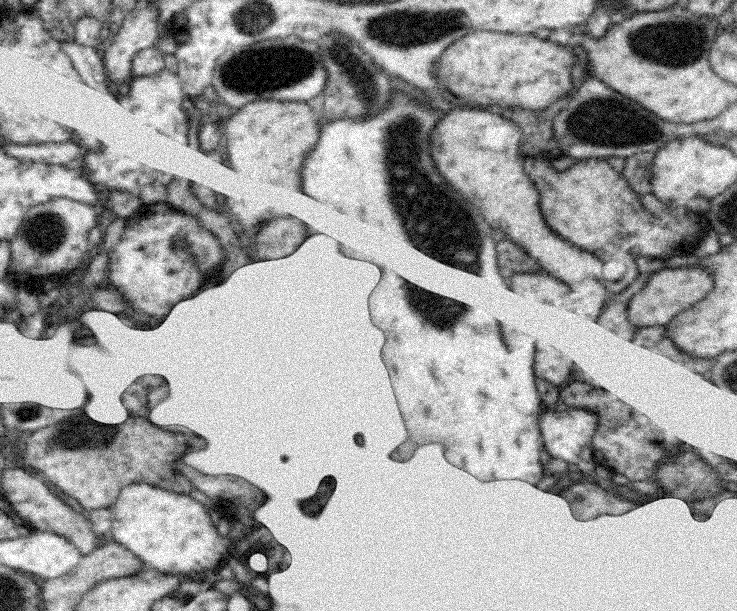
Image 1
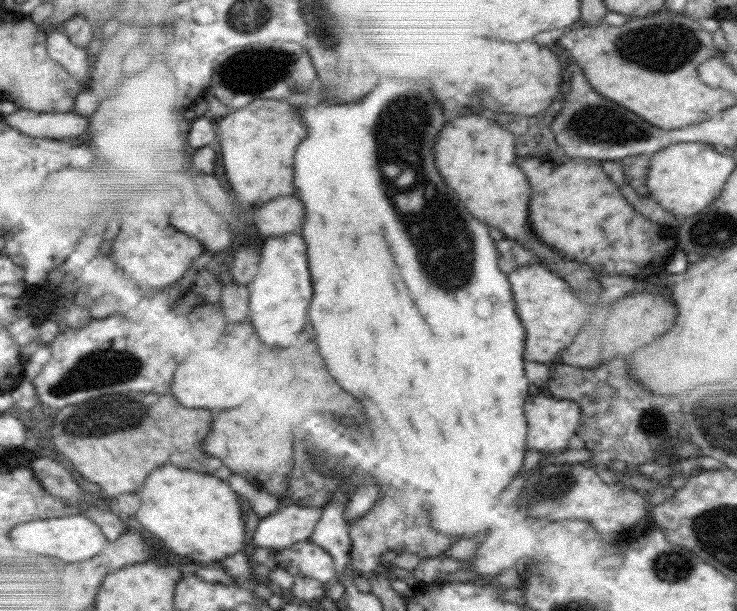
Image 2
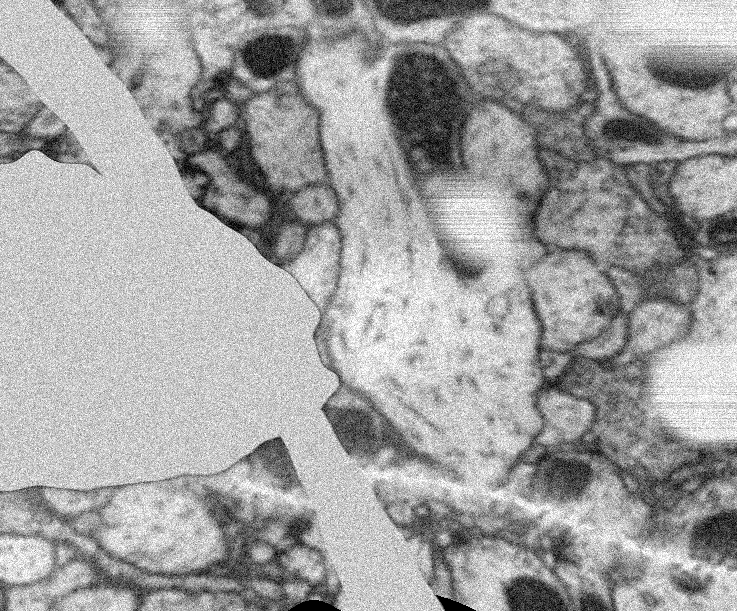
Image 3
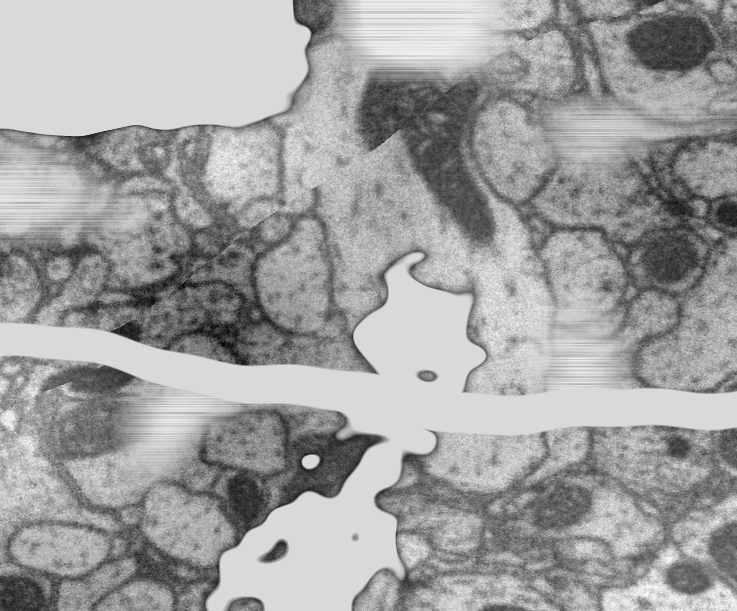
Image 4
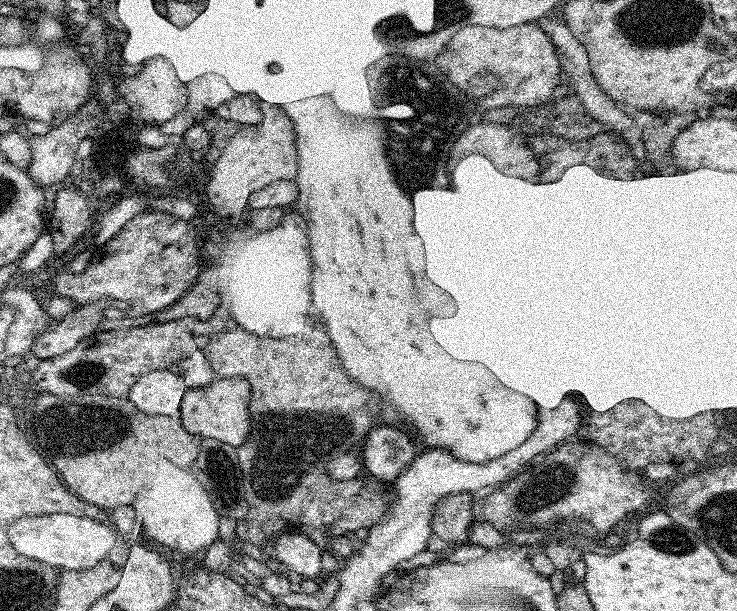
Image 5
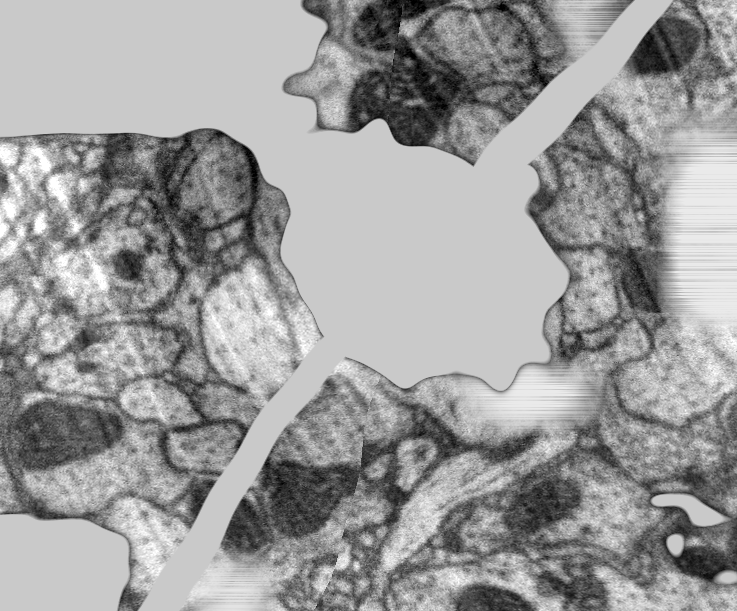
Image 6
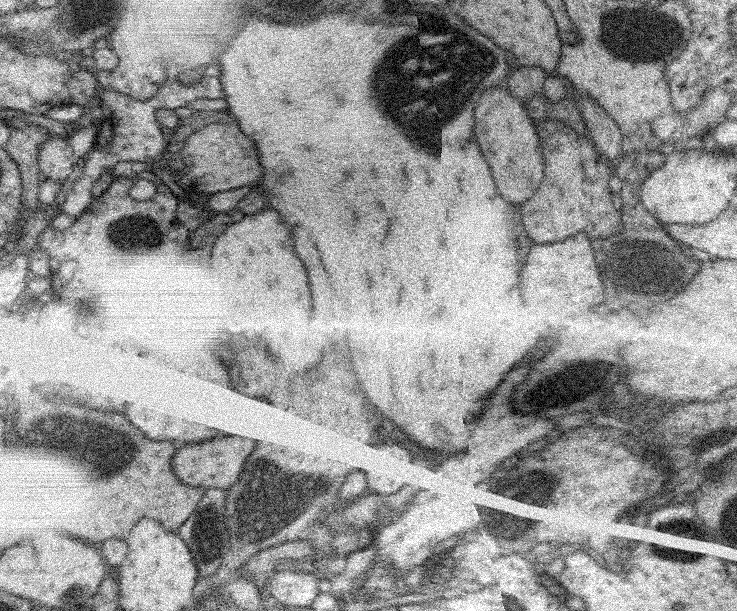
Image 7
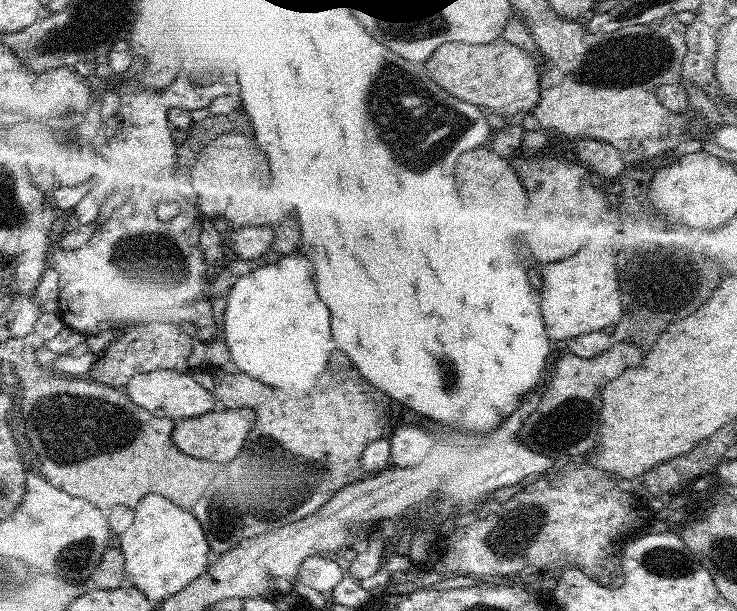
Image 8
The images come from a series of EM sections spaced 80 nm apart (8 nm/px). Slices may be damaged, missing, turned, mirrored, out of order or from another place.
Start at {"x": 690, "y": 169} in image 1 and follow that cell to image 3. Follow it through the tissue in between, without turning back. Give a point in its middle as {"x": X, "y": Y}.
{"x": 710, "y": 185}

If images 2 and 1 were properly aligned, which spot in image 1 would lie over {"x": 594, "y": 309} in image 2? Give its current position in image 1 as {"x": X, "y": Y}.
{"x": 622, "y": 288}

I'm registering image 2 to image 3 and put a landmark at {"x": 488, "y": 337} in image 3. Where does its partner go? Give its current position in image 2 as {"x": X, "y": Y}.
{"x": 480, "y": 340}

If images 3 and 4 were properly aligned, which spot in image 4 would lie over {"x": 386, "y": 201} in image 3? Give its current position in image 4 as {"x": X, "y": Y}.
{"x": 379, "y": 188}

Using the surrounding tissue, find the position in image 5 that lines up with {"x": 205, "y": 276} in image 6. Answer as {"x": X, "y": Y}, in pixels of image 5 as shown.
{"x": 241, "y": 234}

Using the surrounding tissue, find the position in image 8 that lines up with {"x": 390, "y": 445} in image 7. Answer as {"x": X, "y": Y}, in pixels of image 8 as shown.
{"x": 407, "y": 441}

